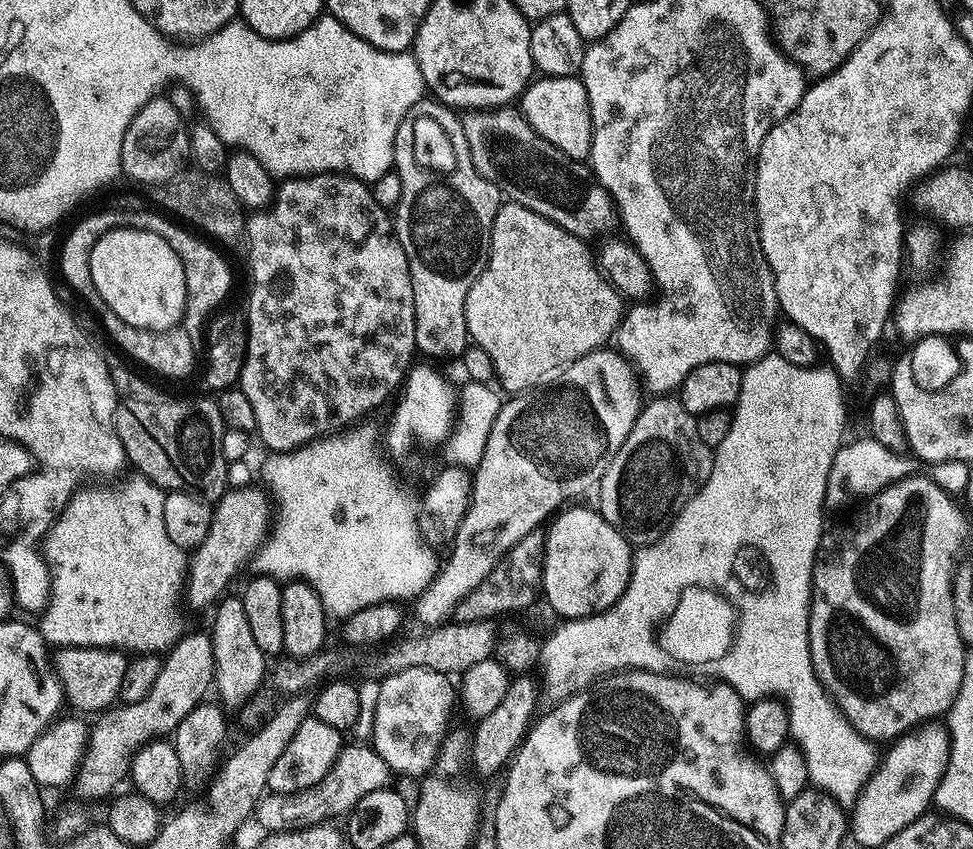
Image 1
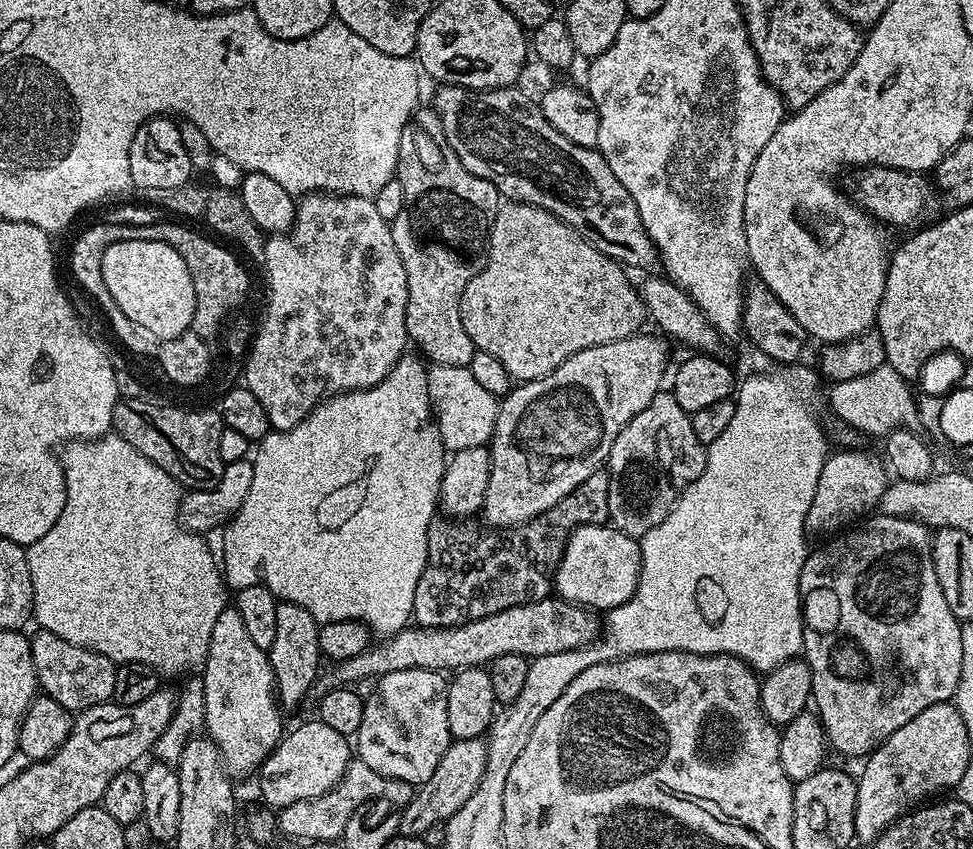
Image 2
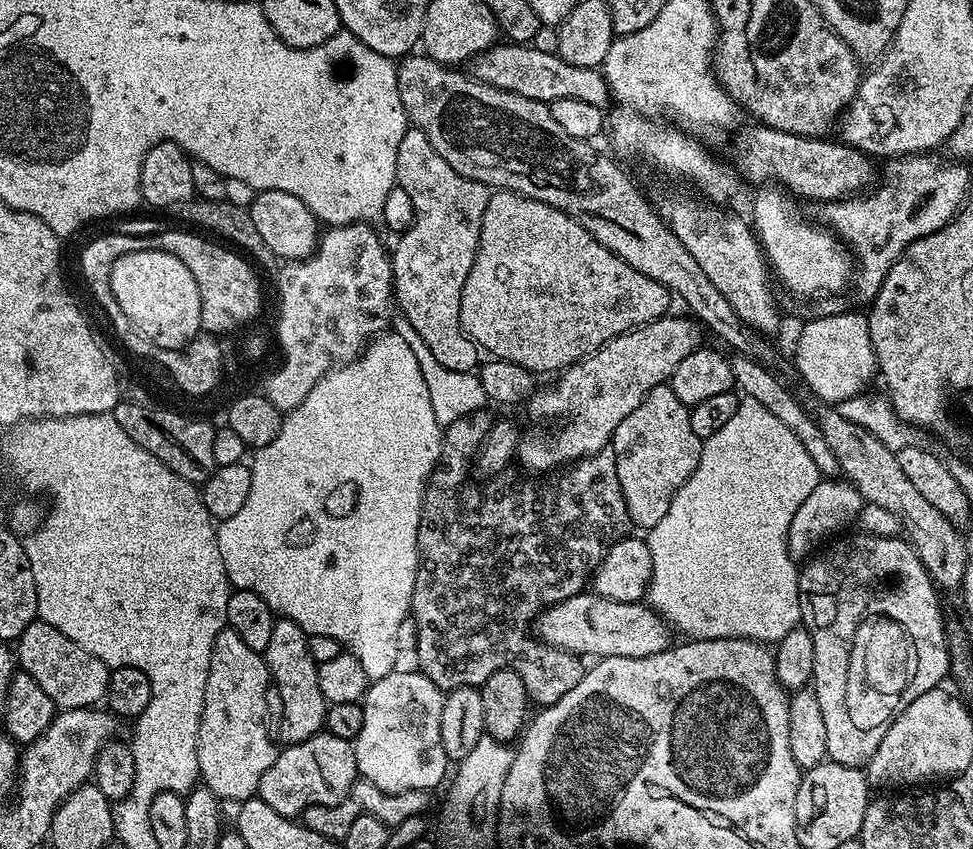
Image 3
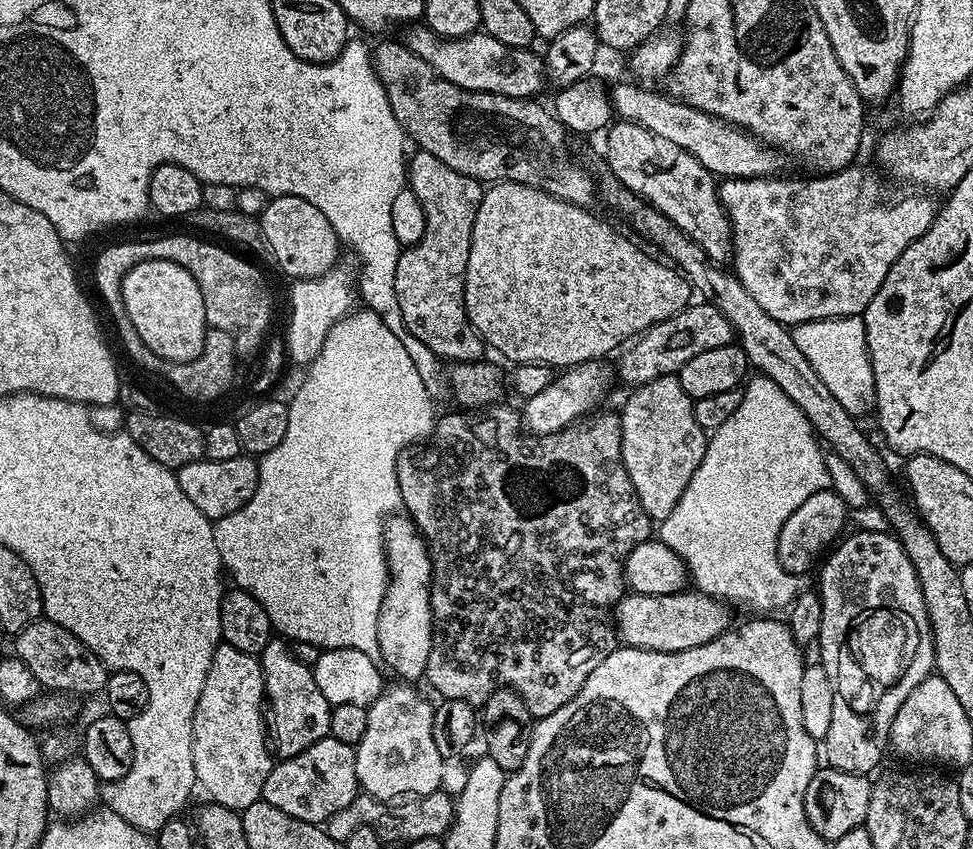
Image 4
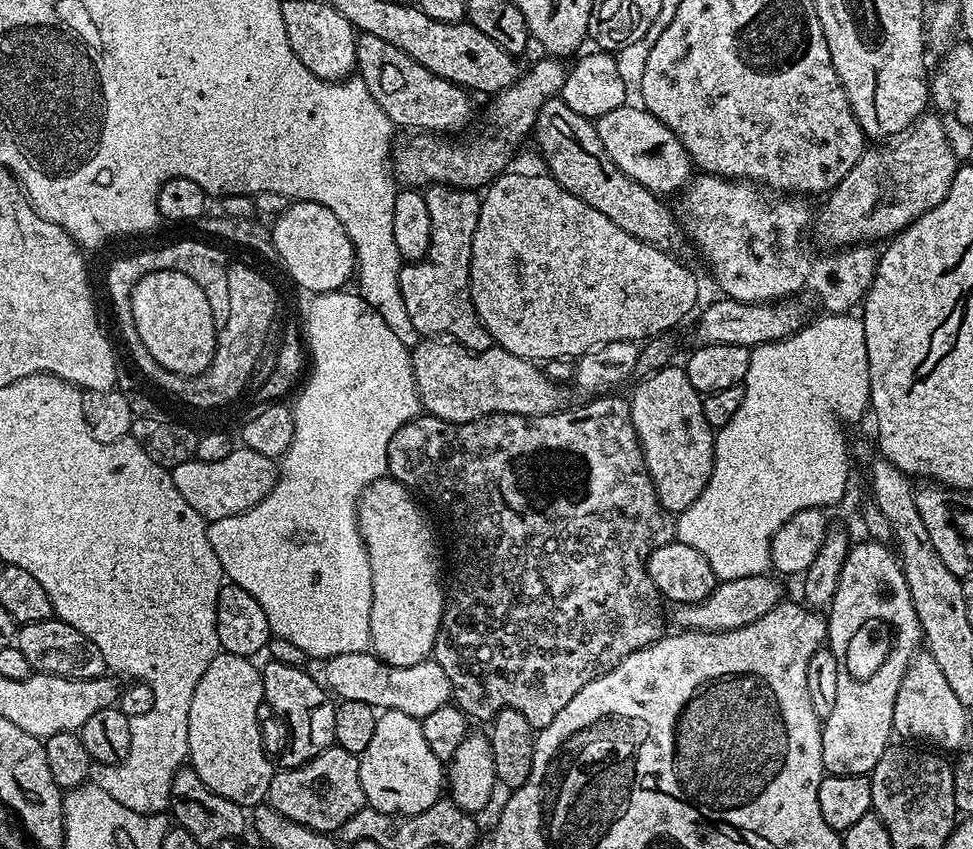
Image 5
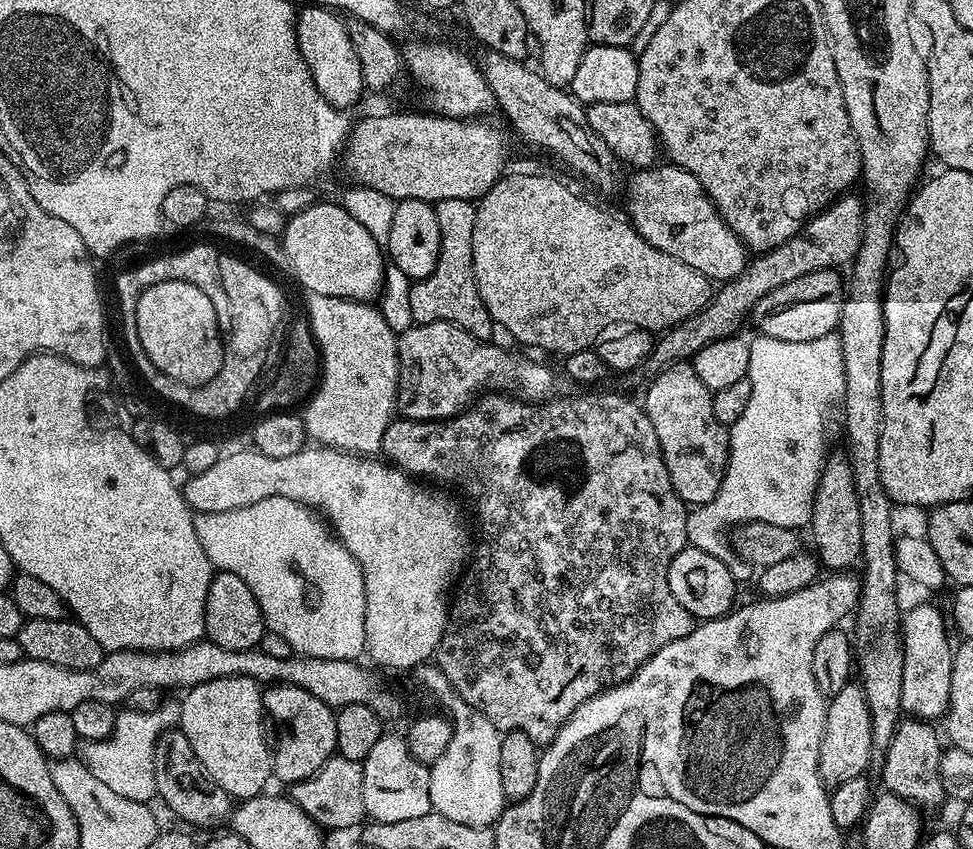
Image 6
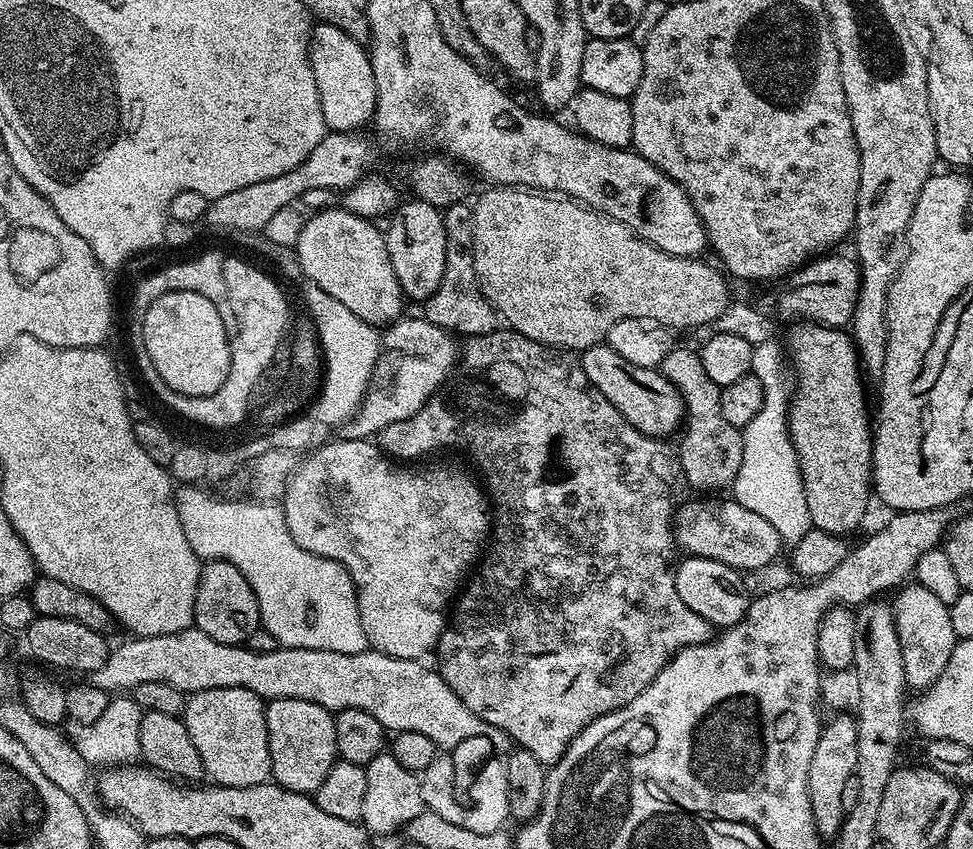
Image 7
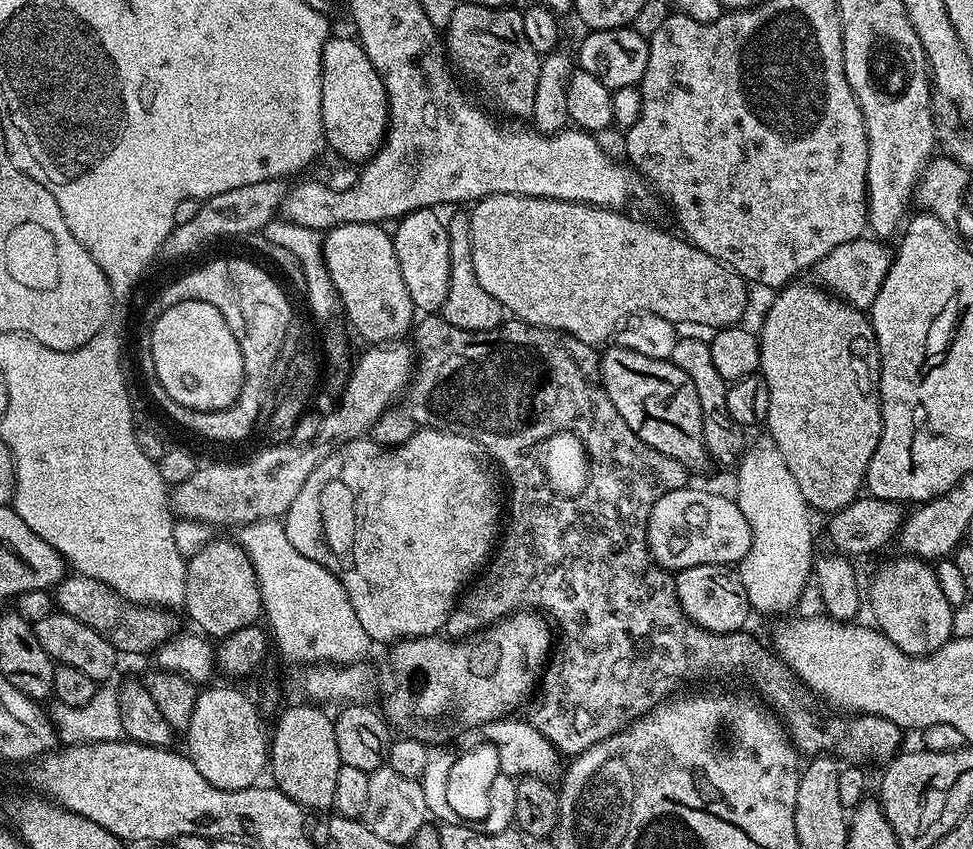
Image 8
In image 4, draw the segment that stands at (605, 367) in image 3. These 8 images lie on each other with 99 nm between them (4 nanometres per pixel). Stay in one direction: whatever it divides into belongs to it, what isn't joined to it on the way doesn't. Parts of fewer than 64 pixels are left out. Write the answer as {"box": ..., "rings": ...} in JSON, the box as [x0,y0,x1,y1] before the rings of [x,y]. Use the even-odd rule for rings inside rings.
{"box":[618,303,734,386],"rings":[[[689,303],[688,307],[680,312],[675,312],[670,318],[640,333],[619,353],[618,380],[620,376],[621,382],[628,384],[627,386],[639,386],[654,378],[671,376],[679,373],[680,368],[690,362],[690,358],[703,354],[705,350],[715,350],[718,346],[731,344],[733,340],[734,333],[730,322],[713,304]]]}

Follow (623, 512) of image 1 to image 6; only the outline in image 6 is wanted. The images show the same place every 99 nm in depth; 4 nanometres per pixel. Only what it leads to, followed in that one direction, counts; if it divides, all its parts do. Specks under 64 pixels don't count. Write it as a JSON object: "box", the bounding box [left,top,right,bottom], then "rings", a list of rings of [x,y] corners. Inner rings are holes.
{"box":[642,363,729,504],"rings":[[[691,363],[672,364],[657,376],[651,377],[642,407],[658,434],[658,446],[664,459],[670,482],[681,504],[708,504],[718,494],[728,465],[729,429],[714,418],[712,392],[702,386]]]}

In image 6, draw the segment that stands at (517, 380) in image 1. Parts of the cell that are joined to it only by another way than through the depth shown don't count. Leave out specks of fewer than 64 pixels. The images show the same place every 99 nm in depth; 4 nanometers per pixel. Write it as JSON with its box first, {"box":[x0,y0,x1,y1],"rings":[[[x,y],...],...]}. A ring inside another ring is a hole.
{"box":[474,172,710,357],"rings":[[[520,172],[517,176],[505,174],[494,187],[481,196],[476,204],[476,221],[474,222],[474,274],[478,282],[478,294],[482,294],[482,302],[492,315],[493,321],[500,324],[520,344],[528,348],[541,348],[544,352],[561,352],[561,357],[567,357],[576,351],[591,349],[595,345],[598,334],[606,330],[606,326],[615,324],[632,324],[636,328],[644,328],[650,333],[660,334],[682,323],[686,318],[698,314],[708,304],[710,299],[710,281],[698,270],[678,262],[678,258],[670,258],[670,254],[662,254],[650,242],[646,242],[632,227],[627,219],[619,220],[611,216],[604,208],[575,196],[566,185],[552,176],[527,176]]]}

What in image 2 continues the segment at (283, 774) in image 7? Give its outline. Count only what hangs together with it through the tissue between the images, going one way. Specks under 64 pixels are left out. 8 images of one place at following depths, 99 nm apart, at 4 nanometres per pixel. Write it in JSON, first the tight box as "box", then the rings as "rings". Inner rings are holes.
{"box":[267,602,322,709],"rings":[[[294,602],[277,603],[278,619],[274,634],[274,646],[267,648],[268,661],[272,667],[272,679],[279,703],[285,709],[296,708],[304,699],[309,699],[312,684],[322,671],[322,657],[318,646],[320,625],[302,606]]]}

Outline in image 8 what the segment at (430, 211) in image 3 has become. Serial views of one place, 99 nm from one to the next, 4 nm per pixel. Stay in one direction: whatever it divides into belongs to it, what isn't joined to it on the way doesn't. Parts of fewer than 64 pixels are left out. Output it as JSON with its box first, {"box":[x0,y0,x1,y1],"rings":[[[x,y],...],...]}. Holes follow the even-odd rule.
{"box":[439,210,506,332],"rings":[[[464,210],[453,212],[456,213],[446,220],[450,238],[450,291],[446,294],[446,302],[441,306],[439,315],[450,322],[450,326],[458,326],[458,330],[489,332],[504,323],[506,313],[494,294],[486,294],[482,282],[478,282],[478,274],[474,274],[472,222],[469,213]]]}

